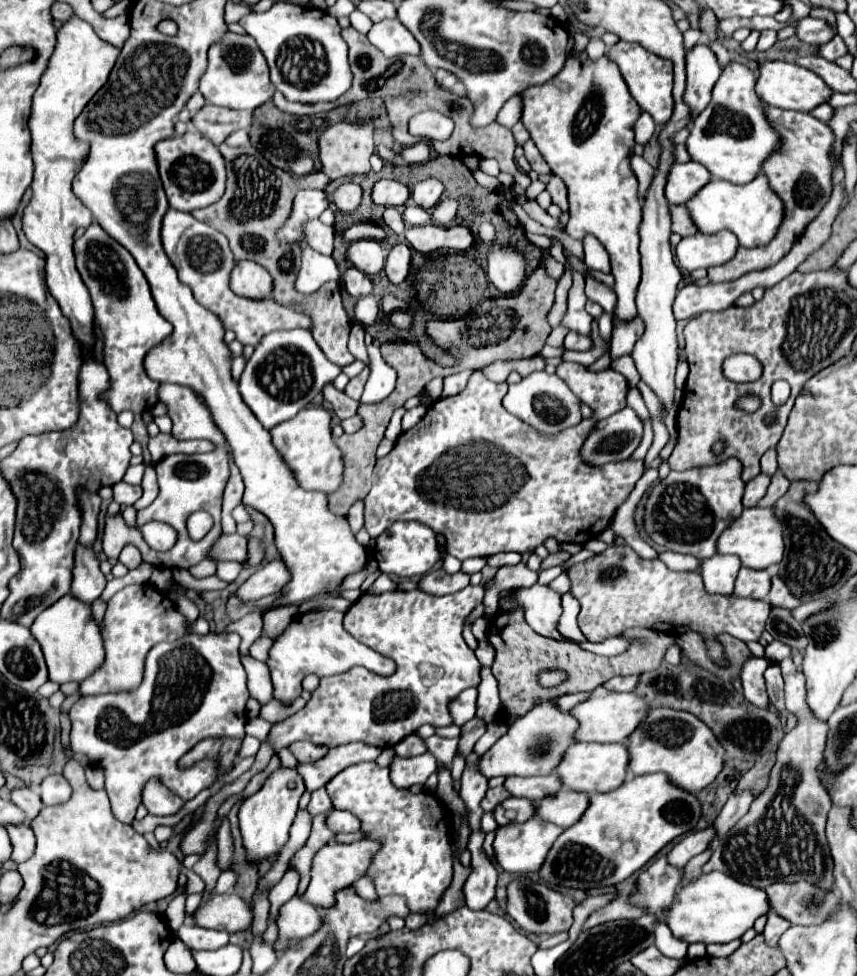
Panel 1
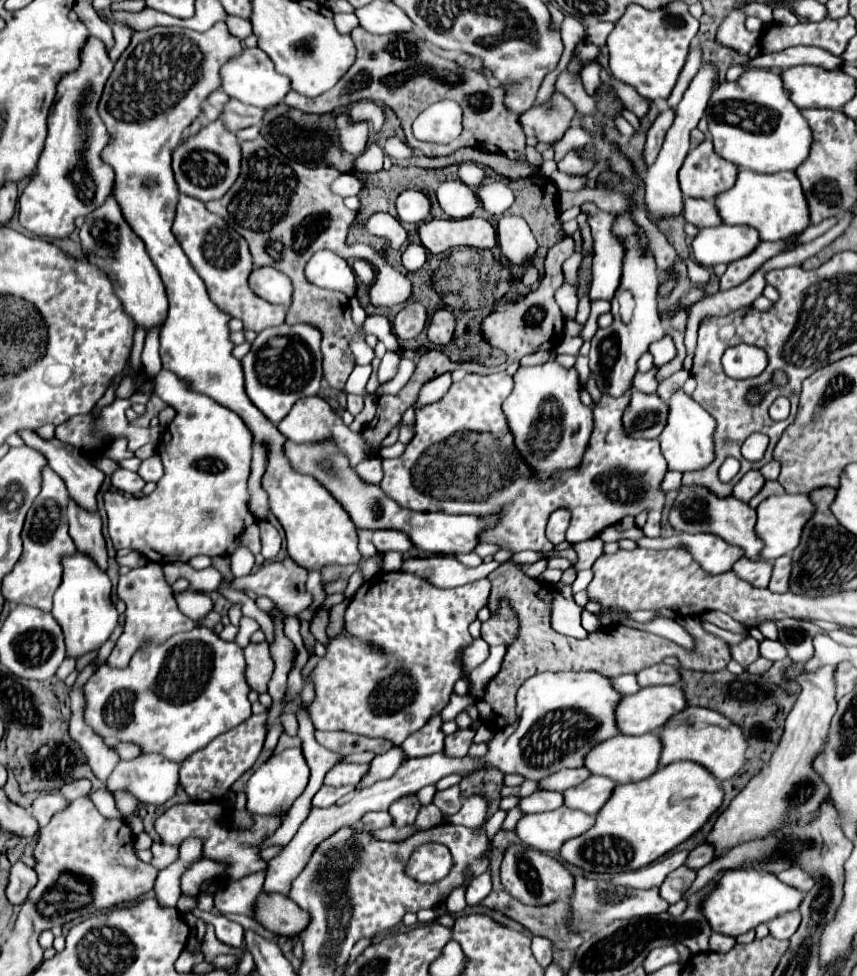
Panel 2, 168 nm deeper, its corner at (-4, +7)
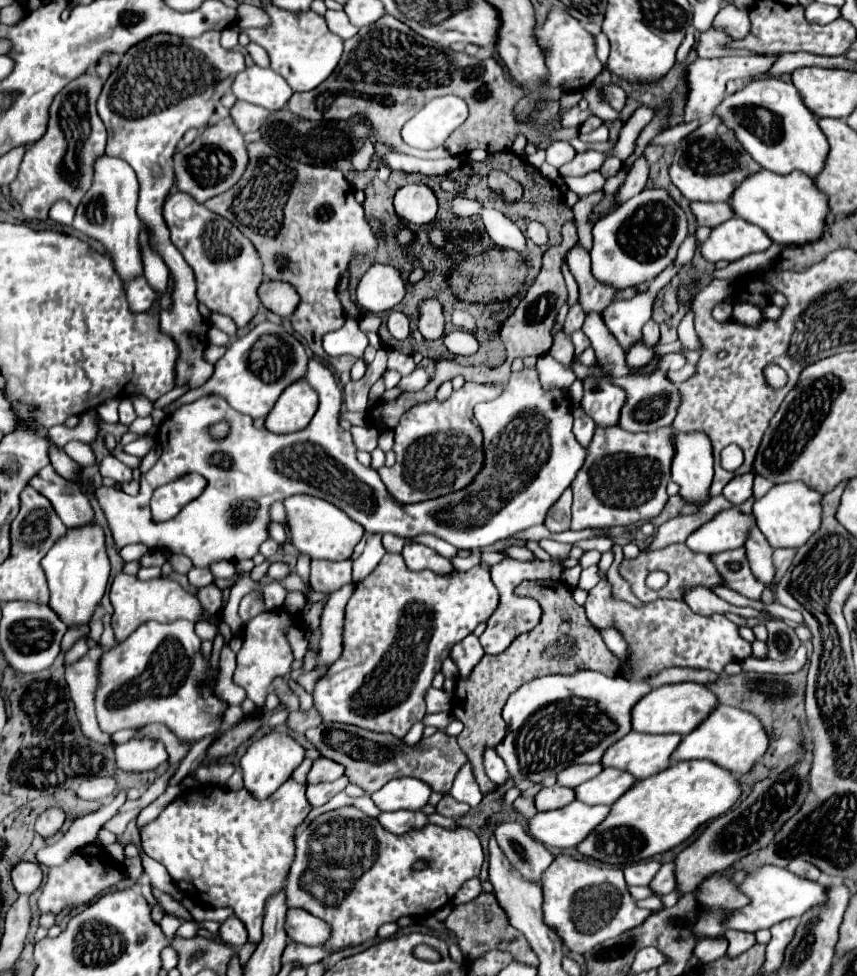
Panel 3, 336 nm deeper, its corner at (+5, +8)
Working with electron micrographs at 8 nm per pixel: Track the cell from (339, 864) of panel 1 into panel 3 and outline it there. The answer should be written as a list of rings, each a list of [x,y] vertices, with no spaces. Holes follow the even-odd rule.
[[[403,777],[389,781],[378,792],[374,792],[372,800],[382,812],[416,811],[428,802],[431,791],[430,786],[421,780]]]

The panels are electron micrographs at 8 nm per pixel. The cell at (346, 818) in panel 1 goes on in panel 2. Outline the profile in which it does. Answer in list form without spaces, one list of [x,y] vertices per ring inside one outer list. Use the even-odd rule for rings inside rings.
[[[371,811],[361,817],[361,825],[367,825],[367,829],[381,829],[391,825],[391,815],[387,811]]]

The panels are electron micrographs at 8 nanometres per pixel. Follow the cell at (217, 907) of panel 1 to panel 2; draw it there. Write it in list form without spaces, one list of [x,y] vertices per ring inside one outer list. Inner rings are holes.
[[[259,893],[253,909],[253,919],[277,933],[277,935],[297,935],[303,925],[307,925],[307,913],[303,913],[291,899],[279,893]]]

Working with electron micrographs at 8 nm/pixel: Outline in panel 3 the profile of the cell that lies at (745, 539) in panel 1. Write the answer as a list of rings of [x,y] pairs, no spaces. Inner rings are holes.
[[[802,480],[778,484],[764,498],[754,502],[754,516],[772,548],[800,548],[822,524],[822,494],[806,486]]]

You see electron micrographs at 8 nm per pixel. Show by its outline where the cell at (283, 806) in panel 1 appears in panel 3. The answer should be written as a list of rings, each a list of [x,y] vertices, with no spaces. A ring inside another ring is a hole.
[[[270,732],[256,742],[252,742],[246,754],[240,758],[240,768],[244,770],[244,786],[260,800],[268,798],[274,790],[278,790],[290,776],[292,770],[304,760],[304,748],[290,736],[282,732]]]

